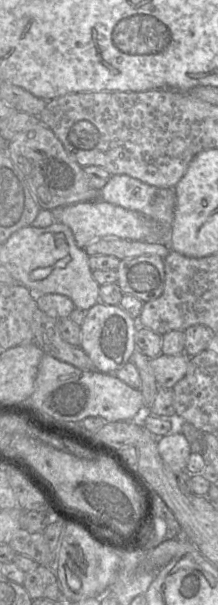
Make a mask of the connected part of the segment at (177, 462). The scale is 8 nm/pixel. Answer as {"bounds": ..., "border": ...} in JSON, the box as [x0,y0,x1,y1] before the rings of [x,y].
{"bounds":[156,431,192,475],"border":[[[174,431],[156,440],[164,463],[176,475],[186,470],[188,458],[192,453],[192,447],[187,438],[180,431]]]}

